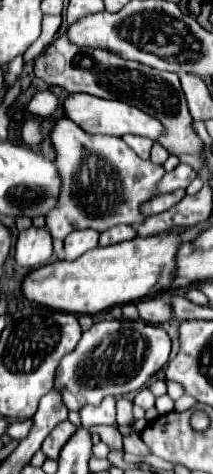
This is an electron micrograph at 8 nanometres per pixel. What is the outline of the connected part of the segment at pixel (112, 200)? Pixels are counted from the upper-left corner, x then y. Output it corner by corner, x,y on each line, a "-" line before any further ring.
59,117
49,133
49,139
55,149
55,167
61,177
61,191
57,197
57,205
45,215
47,229
51,231
53,239
65,239
75,229
97,229
107,231
115,225
131,225
139,227
145,221
141,213
141,205
157,197
157,185
165,175
163,165
155,165
153,161
145,161
133,153
133,149
121,139
113,135
91,135
85,133
79,125
69,121
67,117

